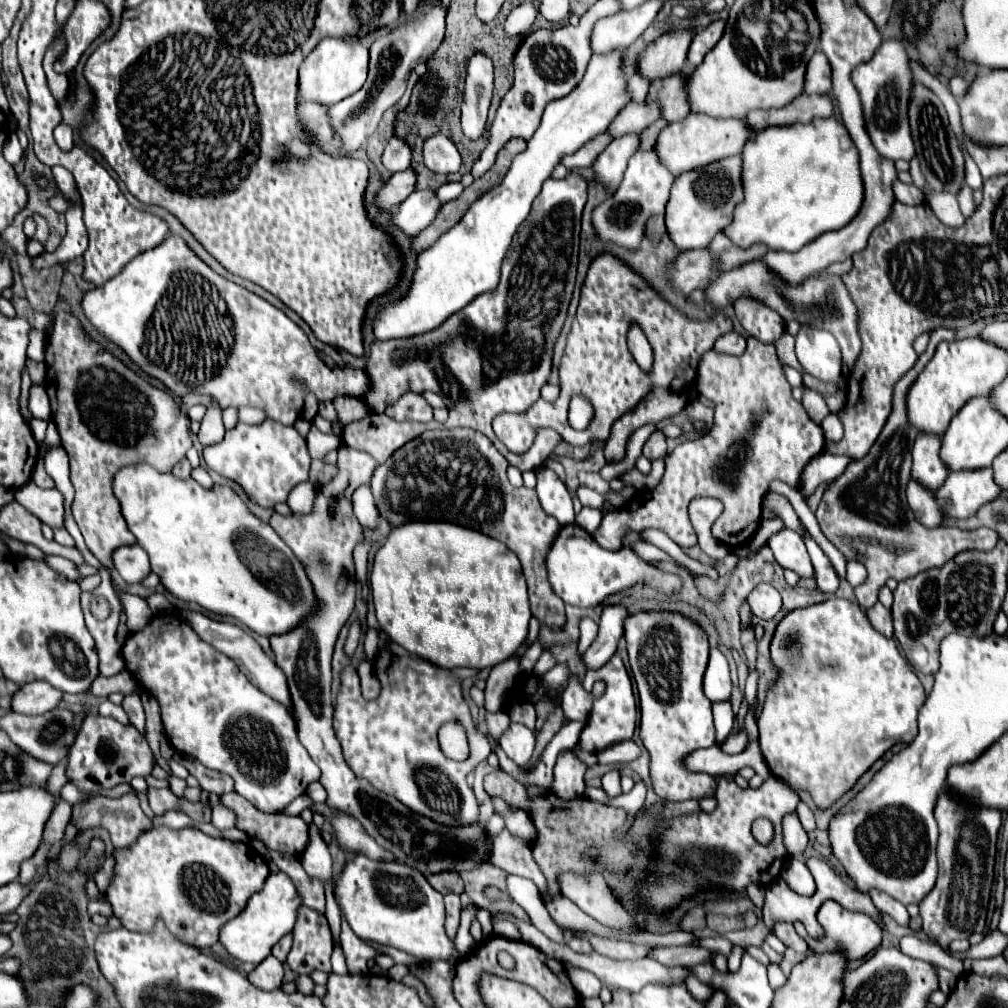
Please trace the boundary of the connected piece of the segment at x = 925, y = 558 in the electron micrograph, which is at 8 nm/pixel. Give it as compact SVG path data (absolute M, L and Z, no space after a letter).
M936 328L930 332L926 352L894 388L894 412L890 414L890 420L886 422L878 440L862 460L854 460L846 472L834 480L816 510L816 520L824 536L846 556L846 560L858 560L868 570L866 586L854 588L856 600L862 608L872 608L878 602L878 592L888 578L898 582L906 580L926 568L940 568L958 552L994 548L998 540L998 532L992 528L960 530L956 526L938 526L930 530L914 518L914 512L906 504L906 480L910 478L912 468L912 444L918 436L918 430L910 424L906 414L906 394L934 356L938 342L944 340L954 340L954 330Z

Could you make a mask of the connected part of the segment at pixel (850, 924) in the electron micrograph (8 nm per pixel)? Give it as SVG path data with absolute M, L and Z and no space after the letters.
M826 900L826 902L822 904L822 908L818 910L818 922L820 922L820 926L824 928L824 936L822 936L822 938L812 938L812 936L806 932L806 928L804 928L802 922L794 922L796 932L808 942L808 946L810 946L812 952L836 950L838 944L842 944L844 950L846 950L848 960L858 960L858 958L870 954L872 950L876 950L876 948L880 946L880 940L882 940L882 928L880 928L870 916L866 916L866 914L862 914L862 912L846 910L844 906L836 904L834 900Z

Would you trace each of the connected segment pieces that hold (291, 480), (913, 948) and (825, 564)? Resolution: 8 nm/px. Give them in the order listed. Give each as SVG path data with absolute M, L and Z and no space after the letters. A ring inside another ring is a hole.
M266 420L260 426L238 424L228 430L224 440L204 448L204 460L208 468L216 470L228 480L238 482L252 502L272 508L278 502L286 502L290 490L308 480L310 454L306 440L292 428L274 420Z
M908 934L902 940L900 940L900 950L906 956L932 962L932 964L946 968L958 976L964 972L962 961L944 952L938 944L934 944L930 940L922 940L916 934ZM910 936L912 936L912 940L910 940Z
M806 534L804 542L806 542L808 554L810 554L812 564L814 564L814 572L816 572L816 584L818 584L818 588L820 588L822 592L826 592L826 594L836 592L838 586L840 586L840 578L838 578L836 570L832 568L828 556L820 550L820 546L812 540L810 534Z

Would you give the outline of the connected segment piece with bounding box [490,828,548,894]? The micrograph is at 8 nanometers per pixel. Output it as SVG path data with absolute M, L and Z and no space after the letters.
M506 828L502 830L502 834L498 834L498 840L492 846L490 862L498 862L498 866L508 874L518 874L534 880L534 884L540 888L540 894L548 892L546 878L532 858L530 842L512 836L512 832L508 832Z

